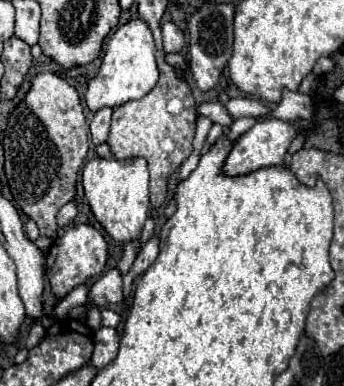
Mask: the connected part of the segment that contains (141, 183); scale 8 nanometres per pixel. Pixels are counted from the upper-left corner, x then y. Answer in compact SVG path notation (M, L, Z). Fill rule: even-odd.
M92 158L84 170L82 170L82 184L84 194L88 198L88 204L96 216L96 220L102 224L102 228L112 236L116 242L130 242L140 238L140 232L144 228L144 222L148 218L148 162L140 158Z

